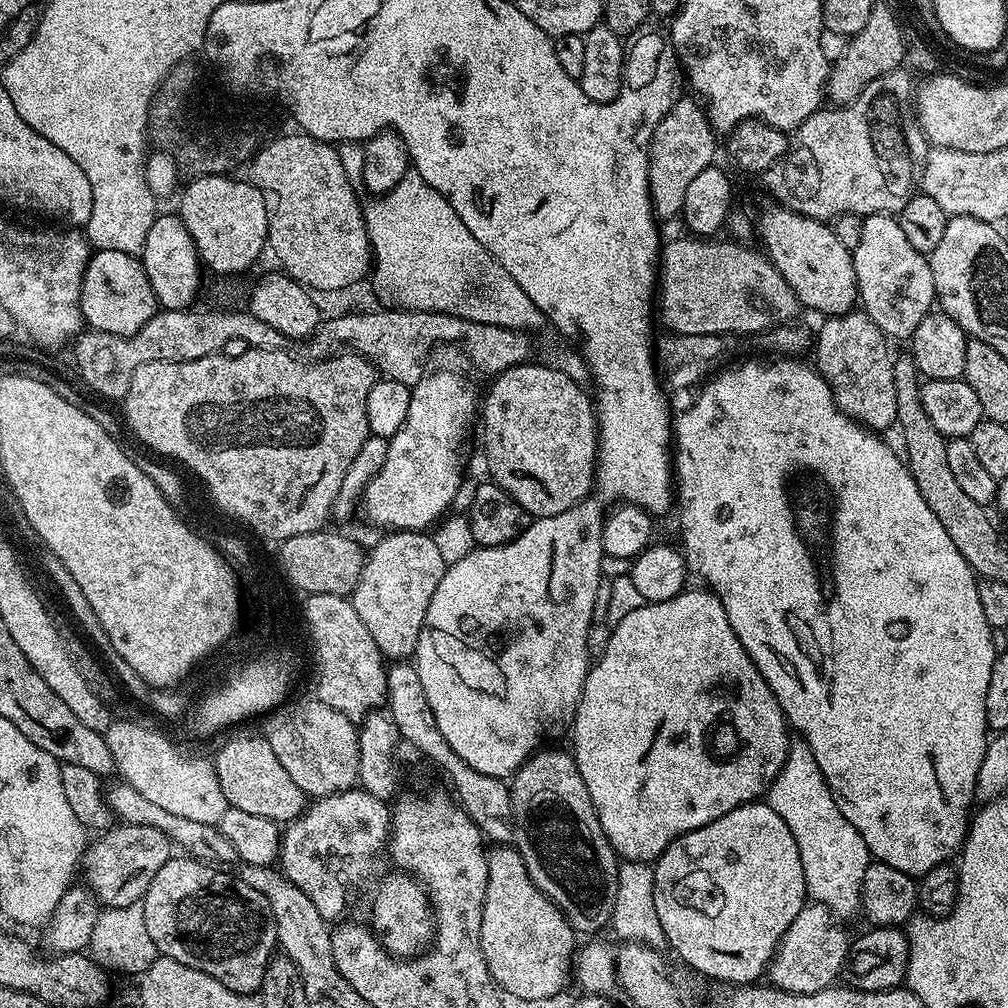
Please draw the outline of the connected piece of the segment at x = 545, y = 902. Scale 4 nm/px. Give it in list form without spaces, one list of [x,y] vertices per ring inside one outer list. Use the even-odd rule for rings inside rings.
[[[496,846],[488,853],[488,881],[486,882],[486,902],[482,910],[482,954],[486,958],[487,969],[490,970],[492,979],[505,995],[512,995],[524,1002],[540,1002],[548,1000],[560,993],[568,980],[570,982],[572,976],[572,965],[574,962],[574,953],[577,951],[578,943],[577,933],[568,924],[568,919],[562,914],[562,910],[558,910],[558,906],[554,902],[550,902],[550,898],[546,898],[546,894],[542,894],[542,890],[538,890],[538,886],[534,886],[534,882],[530,878],[530,874],[526,870],[526,866],[522,862],[519,852],[512,846]]]

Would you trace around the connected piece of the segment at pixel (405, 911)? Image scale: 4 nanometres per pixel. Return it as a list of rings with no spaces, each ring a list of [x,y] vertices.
[[[353,786],[344,792],[322,796],[309,803],[304,813],[283,829],[278,862],[287,879],[310,896],[318,912],[327,920],[342,915],[350,902],[350,895],[358,895],[361,888],[364,891],[364,904],[368,907],[367,923],[379,936],[380,945],[392,956],[411,958],[428,951],[434,939],[434,913],[424,885],[415,876],[393,870],[386,863],[386,845],[391,827],[392,813],[389,805],[374,798],[374,794],[365,792],[363,788]]]

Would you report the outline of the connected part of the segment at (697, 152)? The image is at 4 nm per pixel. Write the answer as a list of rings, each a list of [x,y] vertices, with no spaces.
[[[681,98],[671,110],[658,122],[648,147],[648,189],[650,190],[650,208],[661,221],[671,216],[679,217],[684,211],[686,189],[690,182],[707,168],[713,167],[716,156],[717,133],[708,121],[701,101],[696,98]]]

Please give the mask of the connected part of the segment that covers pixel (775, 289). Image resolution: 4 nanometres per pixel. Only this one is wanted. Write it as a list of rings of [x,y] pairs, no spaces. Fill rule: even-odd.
[[[688,238],[672,240],[663,245],[658,261],[658,320],[665,324],[669,333],[710,334],[724,336],[728,332],[753,332],[759,334],[779,324],[795,321],[798,301],[794,290],[782,278],[763,251],[755,252],[744,242],[733,242],[721,238]]]

